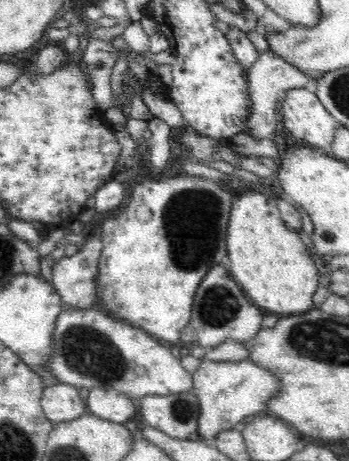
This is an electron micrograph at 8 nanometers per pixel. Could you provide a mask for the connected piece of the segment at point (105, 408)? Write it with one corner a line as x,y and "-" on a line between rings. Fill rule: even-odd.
89,389
86,410
104,420
122,424
137,414
132,399
116,389

